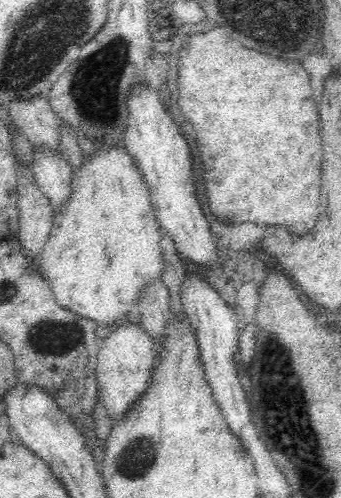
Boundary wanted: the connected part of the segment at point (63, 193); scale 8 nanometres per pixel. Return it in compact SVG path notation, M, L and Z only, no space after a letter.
M35 150L32 174L39 191L49 200L53 215L60 212L72 192L73 172L68 161L62 154L53 154L51 150Z

